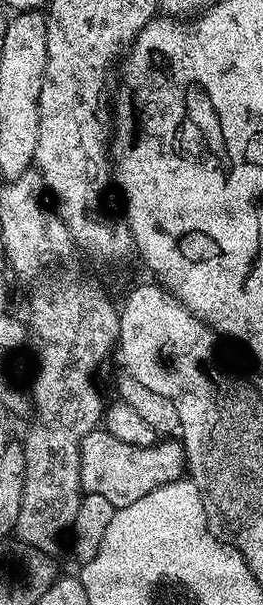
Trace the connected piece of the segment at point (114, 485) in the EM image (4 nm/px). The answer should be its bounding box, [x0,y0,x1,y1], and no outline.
[79,428,187,509]

